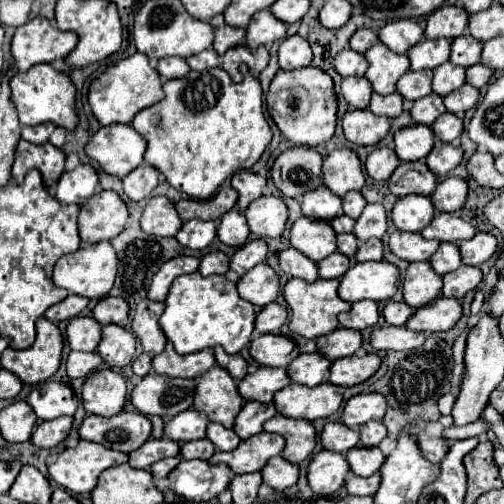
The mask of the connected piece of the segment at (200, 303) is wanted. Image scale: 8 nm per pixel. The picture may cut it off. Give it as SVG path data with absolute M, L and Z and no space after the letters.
M189 273L173 281L165 299L165 311L159 319L159 327L173 343L179 355L189 355L201 349L221 345L227 353L239 353L253 333L255 309L249 301L241 299L237 285L223 275L203 277L201 273Z

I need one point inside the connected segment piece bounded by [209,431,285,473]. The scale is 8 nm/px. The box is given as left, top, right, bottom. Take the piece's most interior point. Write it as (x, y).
(251, 455)

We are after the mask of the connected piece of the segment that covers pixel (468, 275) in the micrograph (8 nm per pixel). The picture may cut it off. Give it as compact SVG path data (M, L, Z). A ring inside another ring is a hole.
M461 265L457 271L443 275L441 295L453 297L453 299L461 301L465 297L465 293L477 289L479 283L481 283L481 271L479 271L479 267Z

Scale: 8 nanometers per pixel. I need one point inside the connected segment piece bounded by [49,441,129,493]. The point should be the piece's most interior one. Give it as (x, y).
(77, 469)

